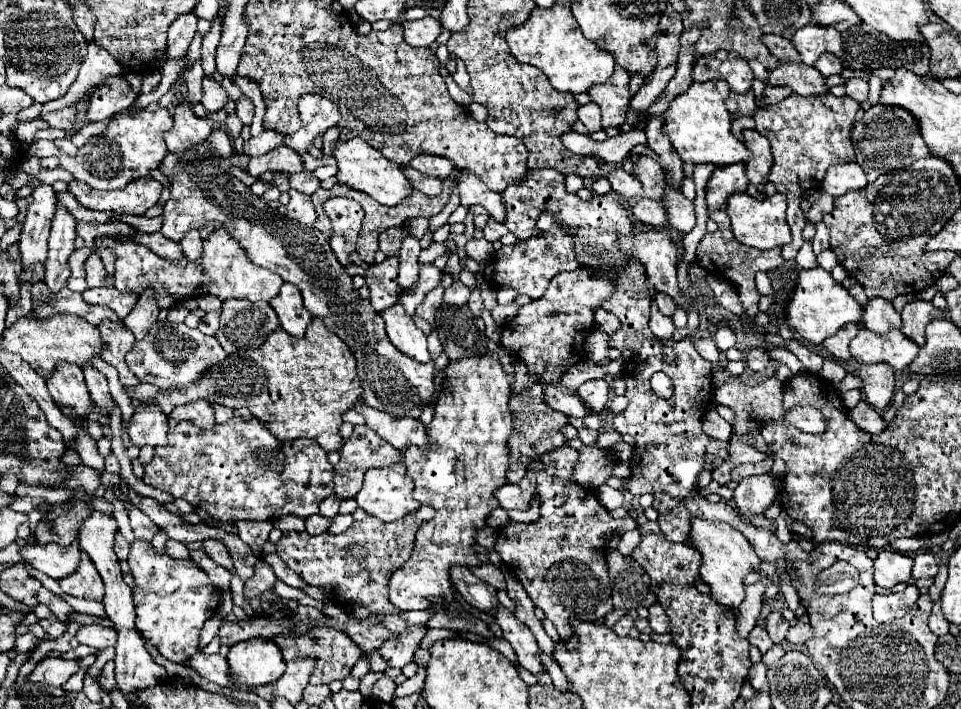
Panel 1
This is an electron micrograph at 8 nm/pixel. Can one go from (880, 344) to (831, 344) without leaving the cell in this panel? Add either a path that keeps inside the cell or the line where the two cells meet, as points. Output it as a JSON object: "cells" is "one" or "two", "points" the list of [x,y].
{"cells":"two","points":[[852,360],[849,348],[850,341],[852,341],[852,339],[858,334],[860,327]]}

